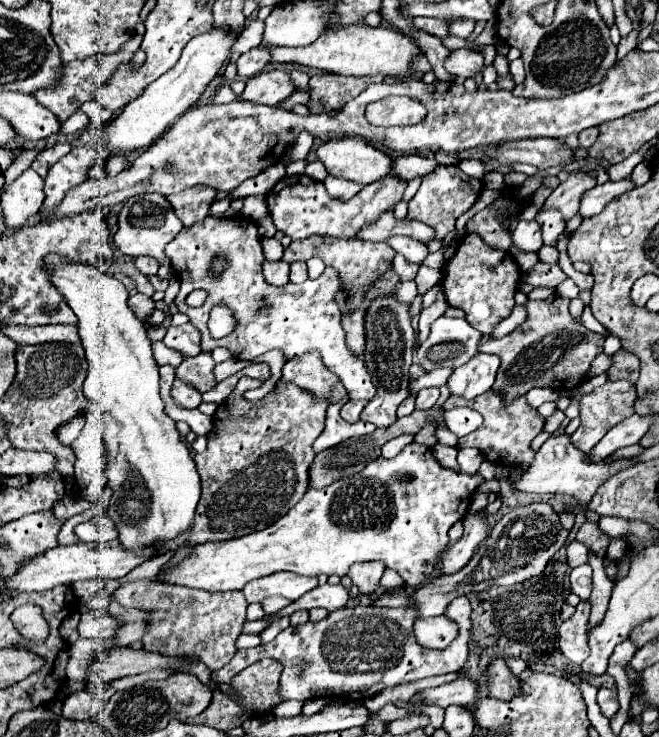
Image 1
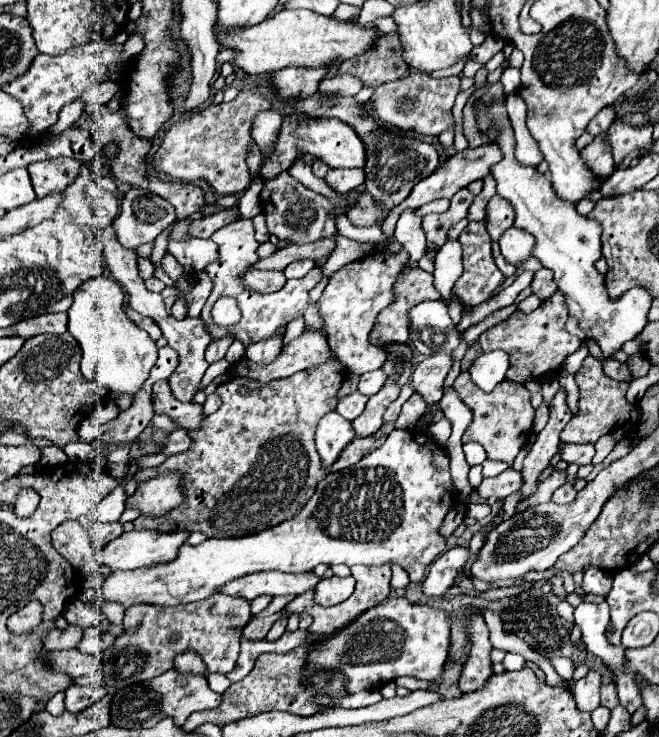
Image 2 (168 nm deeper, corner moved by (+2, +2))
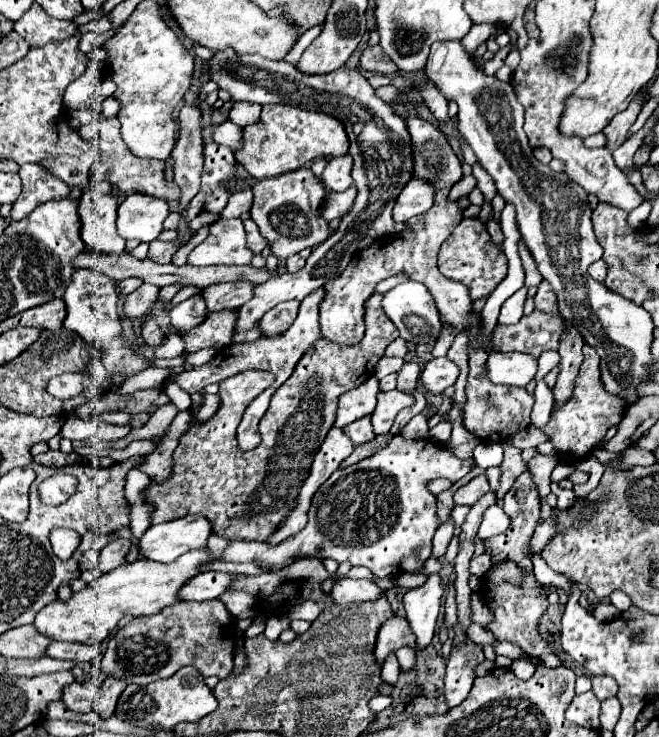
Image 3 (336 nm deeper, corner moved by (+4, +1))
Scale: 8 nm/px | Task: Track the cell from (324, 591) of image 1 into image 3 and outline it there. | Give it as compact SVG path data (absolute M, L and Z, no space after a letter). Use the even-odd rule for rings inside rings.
M338 579L332 589L332 599L336 603L366 603L378 601L384 591L370 579Z

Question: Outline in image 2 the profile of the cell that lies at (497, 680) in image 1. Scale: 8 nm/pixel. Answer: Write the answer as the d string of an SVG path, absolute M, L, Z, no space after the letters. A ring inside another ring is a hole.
M474 614L468 618L468 636L472 642L472 650L460 676L462 692L474 692L484 688L488 678L494 674L492 660L490 660L492 644L488 638L488 628L484 624L484 618L480 614Z

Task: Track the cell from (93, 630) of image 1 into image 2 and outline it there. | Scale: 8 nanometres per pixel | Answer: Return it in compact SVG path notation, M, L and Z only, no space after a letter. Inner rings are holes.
M70 624L66 630L54 628L44 638L44 646L48 650L68 650L68 648L76 648L80 644L82 636L84 636L84 628L74 626L74 624Z

